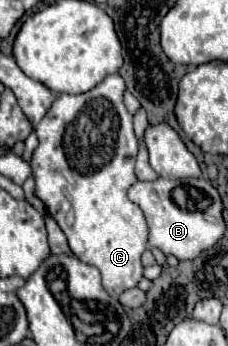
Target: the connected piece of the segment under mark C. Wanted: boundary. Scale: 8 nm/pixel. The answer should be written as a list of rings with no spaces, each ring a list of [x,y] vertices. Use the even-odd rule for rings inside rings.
[[[109,75],[87,93],[59,95],[43,121],[35,127],[39,145],[31,159],[31,169],[35,175],[35,195],[43,201],[47,213],[67,235],[73,255],[89,265],[95,265],[101,271],[103,289],[111,297],[119,297],[123,291],[137,287],[143,277],[141,255],[147,247],[145,217],[141,209],[127,197],[127,189],[137,181],[137,137],[133,133],[133,117],[123,103],[125,89],[127,85],[121,75]]]

